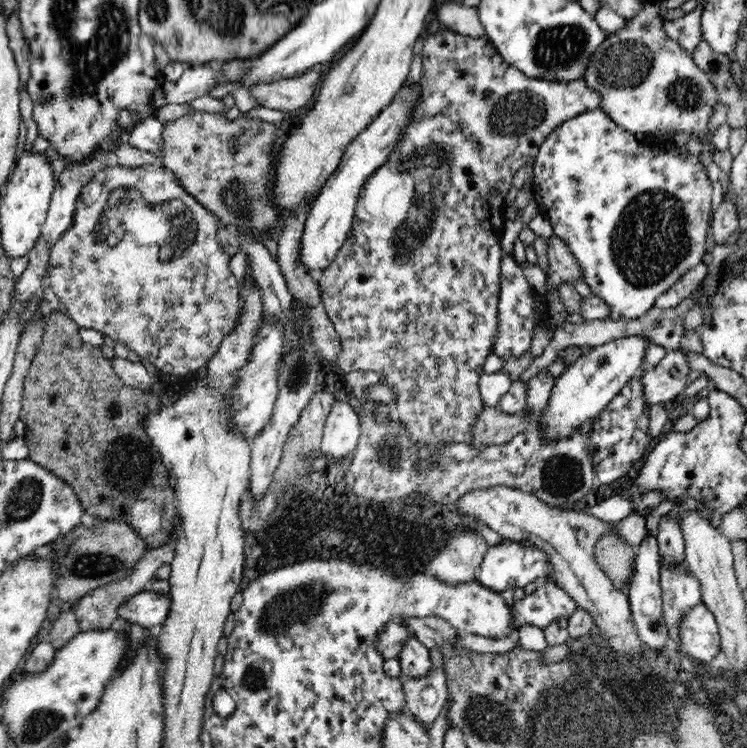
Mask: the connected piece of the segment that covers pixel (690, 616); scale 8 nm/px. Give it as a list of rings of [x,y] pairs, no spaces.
[[[702,602],[682,616],[682,620],[680,620],[680,640],[676,644],[676,649],[680,654],[688,654],[688,656],[696,658],[704,664],[710,663],[721,652],[719,626],[714,614]]]

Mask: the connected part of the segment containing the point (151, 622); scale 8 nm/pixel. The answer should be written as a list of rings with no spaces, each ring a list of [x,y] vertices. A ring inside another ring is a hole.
[[[144,590],[127,598],[118,608],[120,624],[140,624],[156,630],[170,614],[171,596],[169,592],[160,594],[152,590]]]

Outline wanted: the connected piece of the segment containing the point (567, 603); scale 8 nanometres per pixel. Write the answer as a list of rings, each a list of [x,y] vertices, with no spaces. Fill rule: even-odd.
[[[548,581],[538,584],[535,591],[524,595],[511,608],[513,632],[520,632],[524,624],[531,624],[544,630],[552,624],[552,620],[568,619],[578,607],[565,590]]]

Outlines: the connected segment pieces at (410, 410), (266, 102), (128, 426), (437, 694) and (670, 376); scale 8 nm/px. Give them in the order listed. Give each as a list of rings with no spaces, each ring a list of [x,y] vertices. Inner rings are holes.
[[[452,29],[444,30],[443,32],[434,32],[434,34],[429,35],[425,38],[422,46],[421,52],[421,65],[422,74],[419,80],[419,97],[417,98],[417,103],[415,104],[415,109],[411,112],[409,116],[408,124],[402,130],[395,147],[386,159],[386,162],[377,168],[366,180],[362,190],[360,191],[360,198],[356,202],[355,217],[352,221],[352,228],[348,232],[348,238],[346,242],[341,246],[336,258],[330,263],[330,266],[322,273],[317,276],[319,281],[319,289],[321,290],[321,301],[324,305],[325,311],[332,321],[332,325],[335,327],[336,334],[338,334],[338,339],[342,346],[342,352],[338,354],[338,367],[342,369],[345,373],[352,373],[353,371],[374,371],[381,375],[380,382],[384,385],[388,385],[393,392],[398,394],[397,406],[394,410],[395,416],[406,425],[406,429],[410,431],[410,439],[414,443],[422,443],[426,447],[425,455],[437,455],[437,452],[441,449],[442,445],[447,445],[448,443],[464,443],[468,446],[471,444],[471,426],[473,422],[477,419],[477,414],[484,410],[485,403],[482,401],[481,393],[479,392],[479,378],[480,374],[484,372],[483,367],[489,354],[492,352],[492,346],[496,342],[496,336],[498,334],[499,324],[499,294],[500,294],[500,261],[503,253],[503,248],[501,245],[502,230],[505,230],[504,223],[506,221],[504,217],[505,210],[505,196],[507,195],[508,189],[512,186],[512,177],[517,170],[520,170],[526,164],[533,164],[535,161],[535,156],[538,154],[540,145],[544,142],[544,139],[556,129],[556,126],[560,126],[562,122],[566,122],[569,118],[575,117],[577,114],[591,111],[600,107],[600,93],[596,92],[594,89],[588,89],[584,85],[584,81],[572,80],[572,82],[556,82],[554,80],[544,80],[543,78],[528,78],[521,70],[518,70],[515,66],[508,64],[501,56],[497,53],[494,45],[486,38],[472,38],[470,36],[463,35],[462,33],[453,31]]]
[[[317,67],[306,70],[304,74],[294,78],[284,78],[278,82],[260,82],[247,88],[260,106],[291,111],[312,107],[320,78],[322,78],[322,69]]]
[[[51,311],[45,320],[46,328],[44,328],[44,338],[42,344],[38,346],[36,358],[32,362],[32,366],[28,368],[28,374],[24,379],[24,400],[22,400],[22,410],[19,412],[19,418],[24,422],[24,438],[28,445],[28,459],[39,466],[54,472],[56,476],[66,481],[72,490],[78,495],[84,511],[92,514],[96,518],[105,518],[110,521],[124,521],[136,529],[142,540],[146,541],[148,550],[162,546],[171,536],[174,528],[174,520],[177,514],[177,509],[174,506],[174,489],[169,483],[169,473],[164,467],[161,454],[156,450],[156,447],[151,443],[148,435],[143,429],[143,420],[148,413],[148,406],[152,406],[149,391],[140,389],[132,389],[116,375],[112,362],[103,356],[101,348],[95,348],[90,344],[85,344],[79,335],[79,327],[76,325],[66,312]]]
[[[430,648],[431,672],[418,679],[408,678],[400,673],[397,679],[402,682],[406,693],[406,711],[423,726],[431,727],[442,712],[448,698],[447,682],[443,668],[441,648]]]
[[[676,349],[668,351],[660,364],[640,375],[644,395],[649,405],[668,403],[676,399],[689,384],[690,364],[688,358]]]

